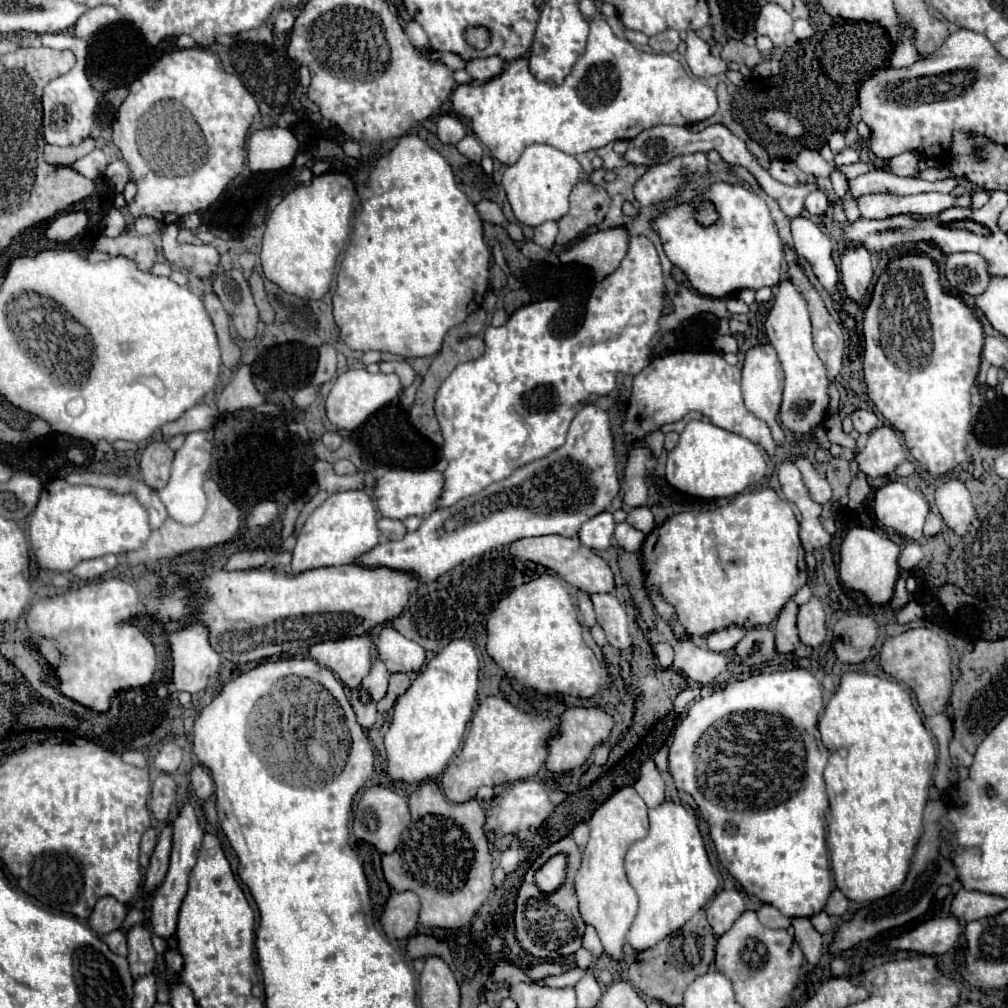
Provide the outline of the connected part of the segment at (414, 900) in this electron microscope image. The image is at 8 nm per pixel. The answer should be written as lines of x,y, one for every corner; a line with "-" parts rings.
393,892
381,916
381,926
389,940
401,940
415,932
419,916
419,898
415,892

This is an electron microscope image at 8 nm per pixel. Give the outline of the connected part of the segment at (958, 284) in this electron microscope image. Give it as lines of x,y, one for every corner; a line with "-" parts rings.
975,252
949,254
945,264
945,276
951,288
955,288
959,294
971,296
983,294
993,278
989,274
987,260

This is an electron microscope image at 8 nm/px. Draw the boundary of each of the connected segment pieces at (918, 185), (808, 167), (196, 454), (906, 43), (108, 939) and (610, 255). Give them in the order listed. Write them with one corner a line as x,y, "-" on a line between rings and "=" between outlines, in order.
867,172
855,179
848,181
849,191
856,198
865,194
889,193
889,194
919,194
919,192
945,192
949,194
961,178
947,178
937,182
925,182
925,180
913,180
913,178
901,178
889,172
=
801,150
797,160
795,160
797,168
805,174
813,174
813,176
823,176
823,178
829,178
829,164
821,158
821,154
817,150
=
213,430
187,434
183,446
175,454
169,484
163,490
157,490
161,502
167,508
169,518
177,520
179,524
197,524
197,520
201,520
201,516
205,512
203,476
205,476
205,472
209,470
209,464
211,464
211,440
213,440
=
903,30
901,38
899,38
899,44
897,44
895,52
893,52
891,66
893,66
893,68
909,68
909,66
913,66
917,60
919,60
917,48
913,48
913,40
909,40
909,32
=
113,930
103,940
105,944
109,944
109,948
113,948
113,952
117,952
119,956
127,956
127,934
123,930
=
625,226
605,228
587,234
559,254
561,262
581,262
591,266
595,280
603,280
617,270
629,248
629,230

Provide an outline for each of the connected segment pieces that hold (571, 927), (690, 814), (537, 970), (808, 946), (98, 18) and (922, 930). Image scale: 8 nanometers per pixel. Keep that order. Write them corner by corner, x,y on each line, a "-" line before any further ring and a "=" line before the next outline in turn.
565,836
551,844
545,854
559,854
563,852
567,856
567,880
561,888
557,888
551,894
545,894
537,890
533,880
523,880
519,894
517,894
517,908
515,908
515,936
523,950
537,958
557,958
575,954
581,948
581,932
585,930
585,922
579,916
577,910
577,894
573,888
573,876
581,864
581,850
573,842
571,836
=
665,800
661,806
649,810
649,822
649,834
637,840
625,854
625,872
639,896
639,912
627,932
627,942
635,952
649,950
679,930
715,896
719,886
717,871
707,858
697,828
697,816
689,806
=
541,962
541,964
537,964
535,968
527,968
525,972
527,972
531,978
545,978
545,976
549,976
549,974
561,974
563,970
561,970
559,964
=
793,918
795,928
795,940
801,944
801,950
811,966
817,966
823,956
823,940
821,934
813,928
809,918
=
95,6
91,10
87,10
73,26
73,36
75,38
85,38
89,36
91,32
99,30
101,26
107,26
111,22
117,22
121,16
115,8
109,8
109,6
=
955,916
947,918
933,918
917,926
915,930
895,938
889,946
889,950
911,950
921,954
945,954
951,950
961,934
961,924

